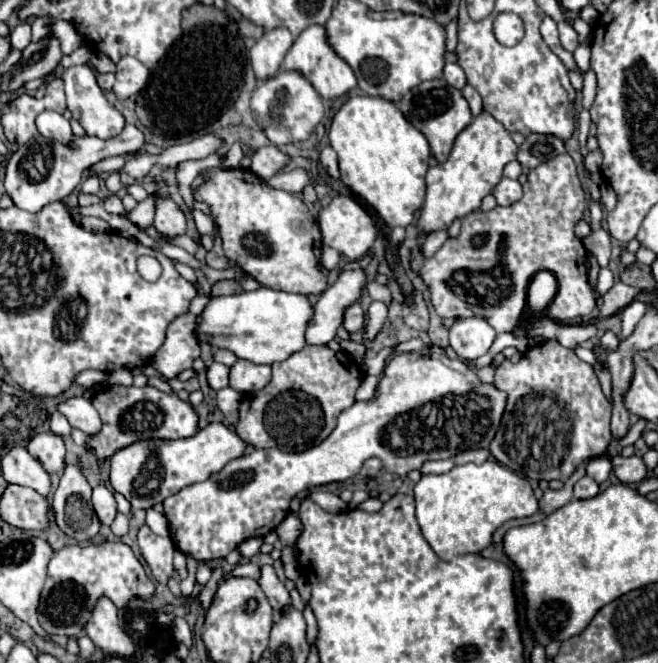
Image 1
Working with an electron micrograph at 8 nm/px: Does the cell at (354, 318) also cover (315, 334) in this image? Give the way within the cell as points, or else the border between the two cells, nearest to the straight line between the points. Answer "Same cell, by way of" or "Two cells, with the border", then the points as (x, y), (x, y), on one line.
Two cells, with the border (342, 326), (343, 314), (346, 310), (346, 307), (349, 307), (350, 305), (352, 305), (352, 303), (360, 301)

